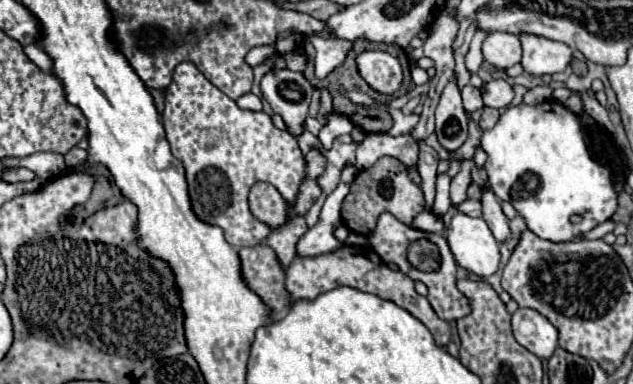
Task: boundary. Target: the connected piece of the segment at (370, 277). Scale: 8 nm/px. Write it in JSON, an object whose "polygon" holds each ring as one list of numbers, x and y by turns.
{"polygon":[[343,245,337,251,315,255,315,257,299,257,299,255,295,255,291,265,287,267,287,289,293,295,293,301,297,301,297,299,315,299,319,293,331,291,331,289,341,287,341,285,349,285,349,287,355,287,359,291,375,293,375,295,379,295,383,299,391,299,393,303,397,303,399,307,407,309,411,315,415,315,419,321,423,321,429,327,429,331,433,333,437,345,445,347,449,343,449,339,451,339,449,323,441,321,435,315,433,307,429,305,427,297,421,297,415,291,413,279,409,279,401,271,389,269,381,261,381,257,369,247,347,247,347,245]]}

